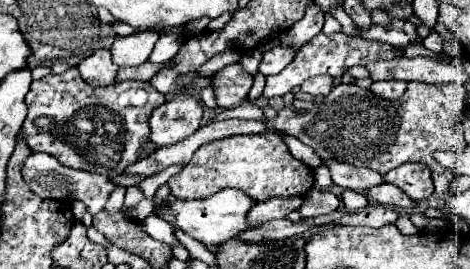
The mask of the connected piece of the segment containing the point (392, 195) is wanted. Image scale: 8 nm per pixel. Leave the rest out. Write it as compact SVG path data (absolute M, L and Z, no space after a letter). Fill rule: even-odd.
M383 184L383 186L375 186L371 190L367 190L367 196L373 198L379 204L385 206L393 206L393 208L415 208L417 202L411 200L407 194L403 194L403 190L399 190L393 184Z

